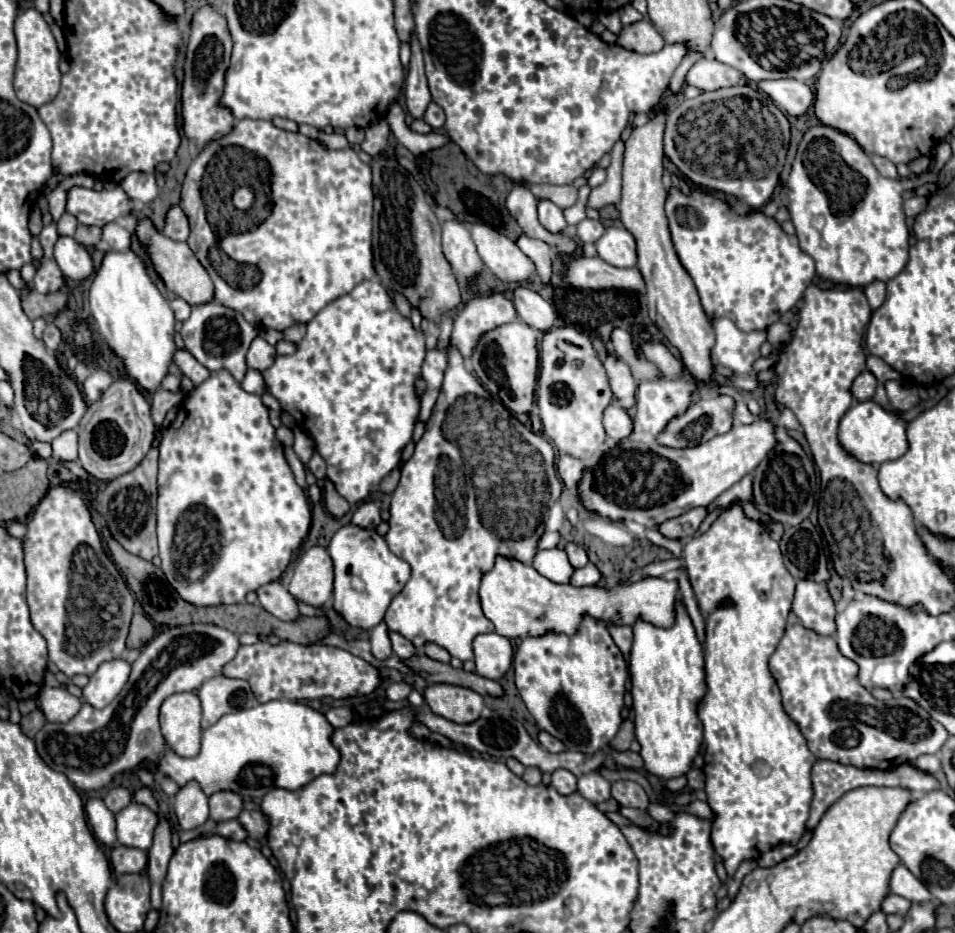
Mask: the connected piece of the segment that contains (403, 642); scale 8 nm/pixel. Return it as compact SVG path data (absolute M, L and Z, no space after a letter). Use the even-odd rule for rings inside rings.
M390 633L390 637L392 637L392 649L394 649L394 653L396 653L400 659L408 661L408 659L412 659L412 657L418 655L416 647L412 645L412 641L408 641L406 637L402 637L400 633Z

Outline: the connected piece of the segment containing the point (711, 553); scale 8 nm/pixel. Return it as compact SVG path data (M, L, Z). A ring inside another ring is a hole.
M734 501L718 515L706 533L688 539L684 545L684 565L706 621L704 673L708 689L698 703L698 717L704 725L706 743L702 771L706 775L708 805L716 813L712 845L724 859L728 875L734 875L744 859L758 859L780 843L796 845L800 841L812 799L810 769L816 761L798 725L784 711L780 689L768 667L768 659L786 629L796 581L784 565L780 545L770 539L770 535L764 535L764 531L764 525L746 517L742 505Z

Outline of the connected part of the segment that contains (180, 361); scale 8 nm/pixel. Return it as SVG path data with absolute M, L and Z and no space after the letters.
M176 349L174 353L174 363L178 365L178 369L188 377L192 379L194 385L200 385L204 379L208 379L208 369L204 369L204 365L200 365L192 353L188 353L186 349Z

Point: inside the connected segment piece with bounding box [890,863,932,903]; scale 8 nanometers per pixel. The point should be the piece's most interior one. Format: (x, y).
(902, 882)

